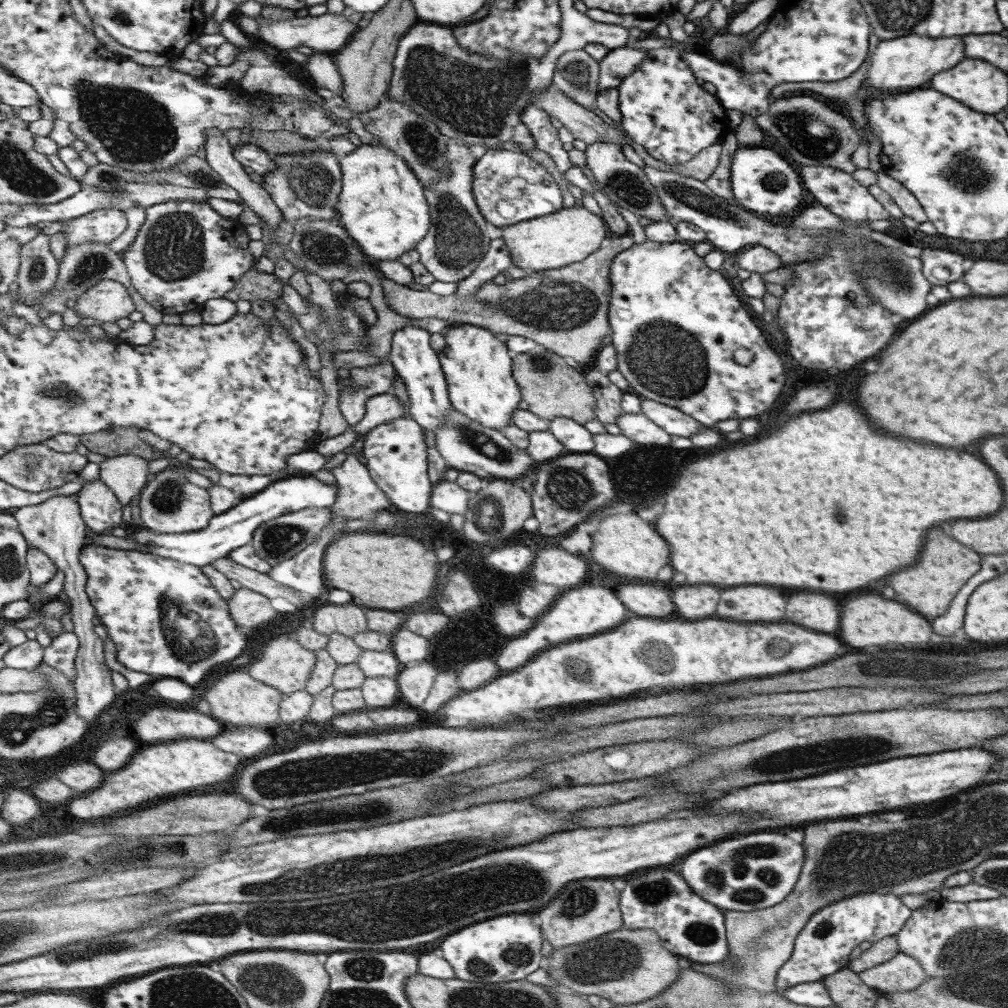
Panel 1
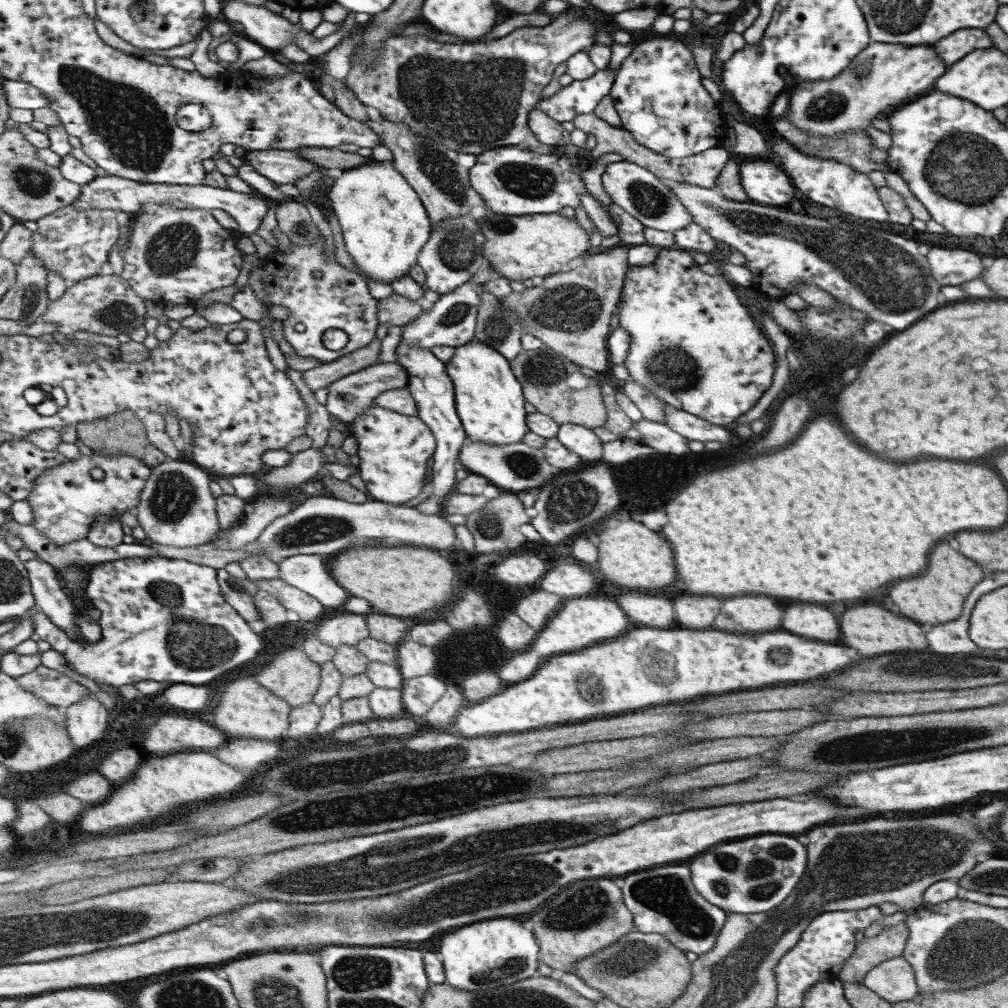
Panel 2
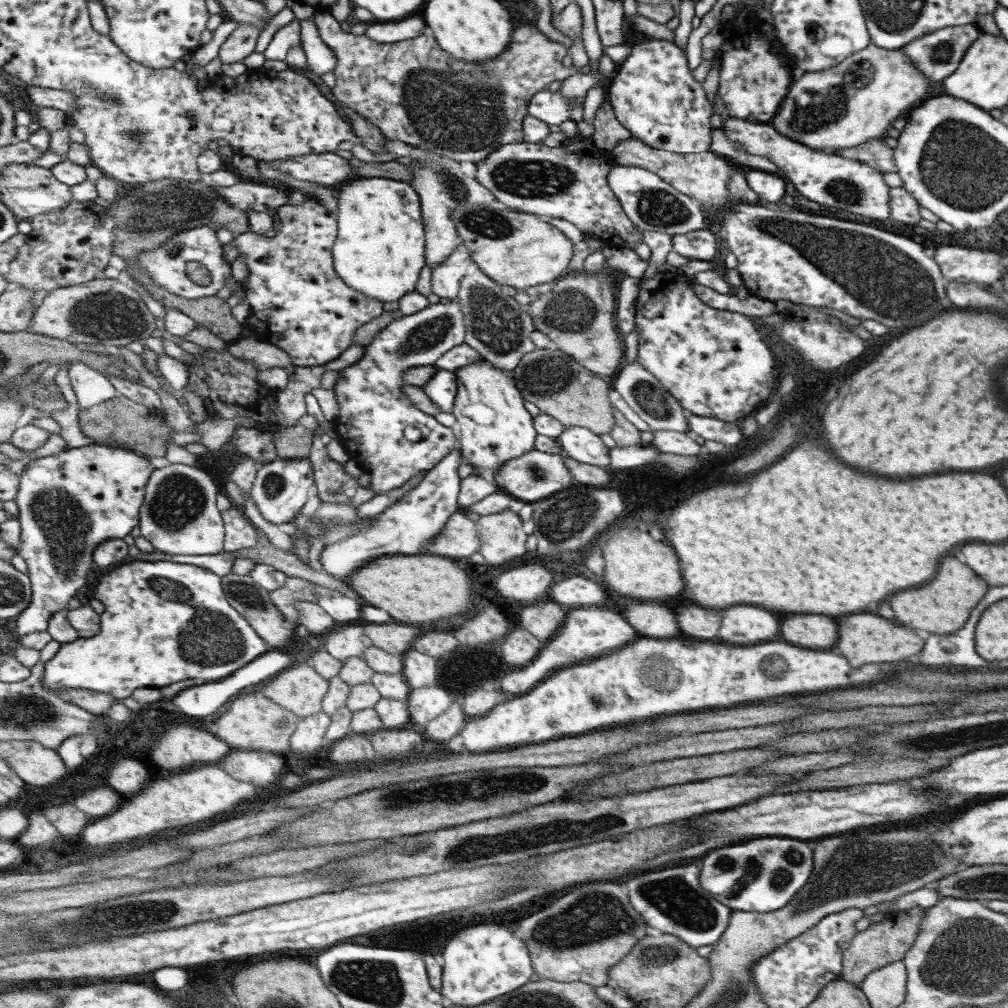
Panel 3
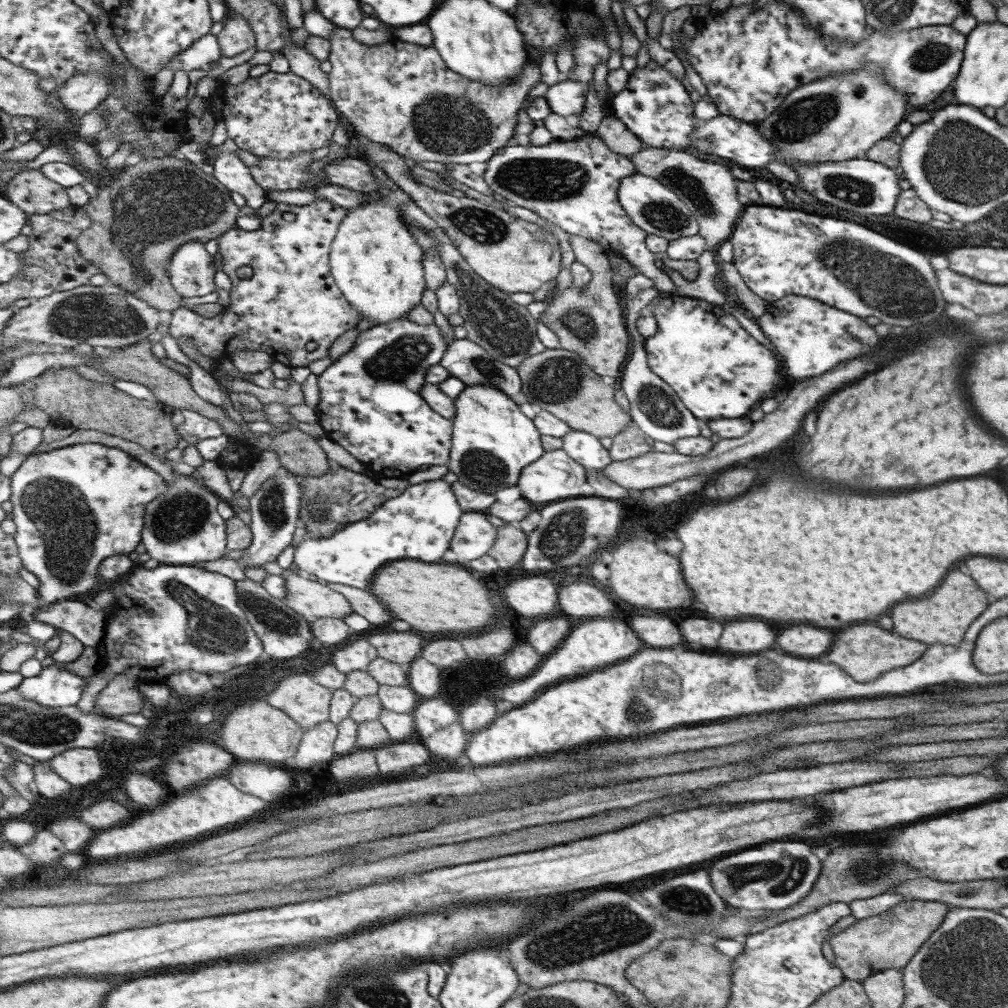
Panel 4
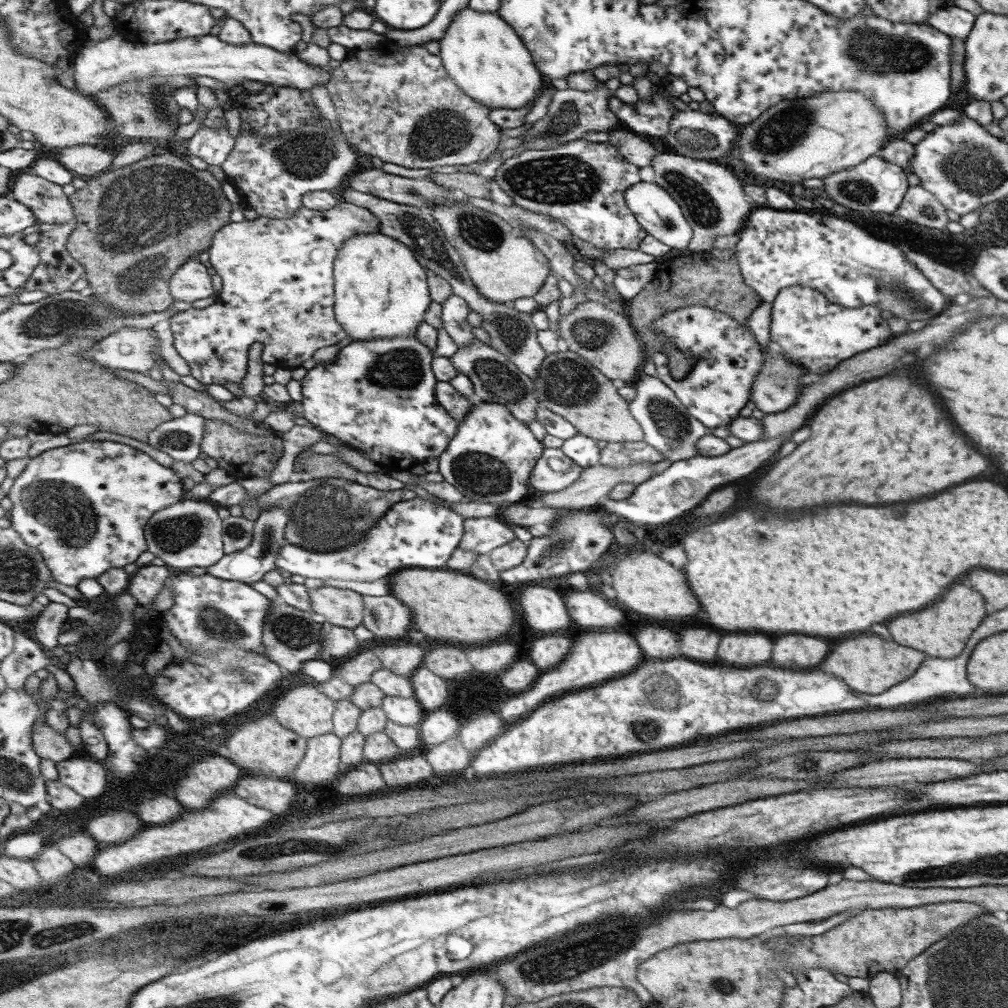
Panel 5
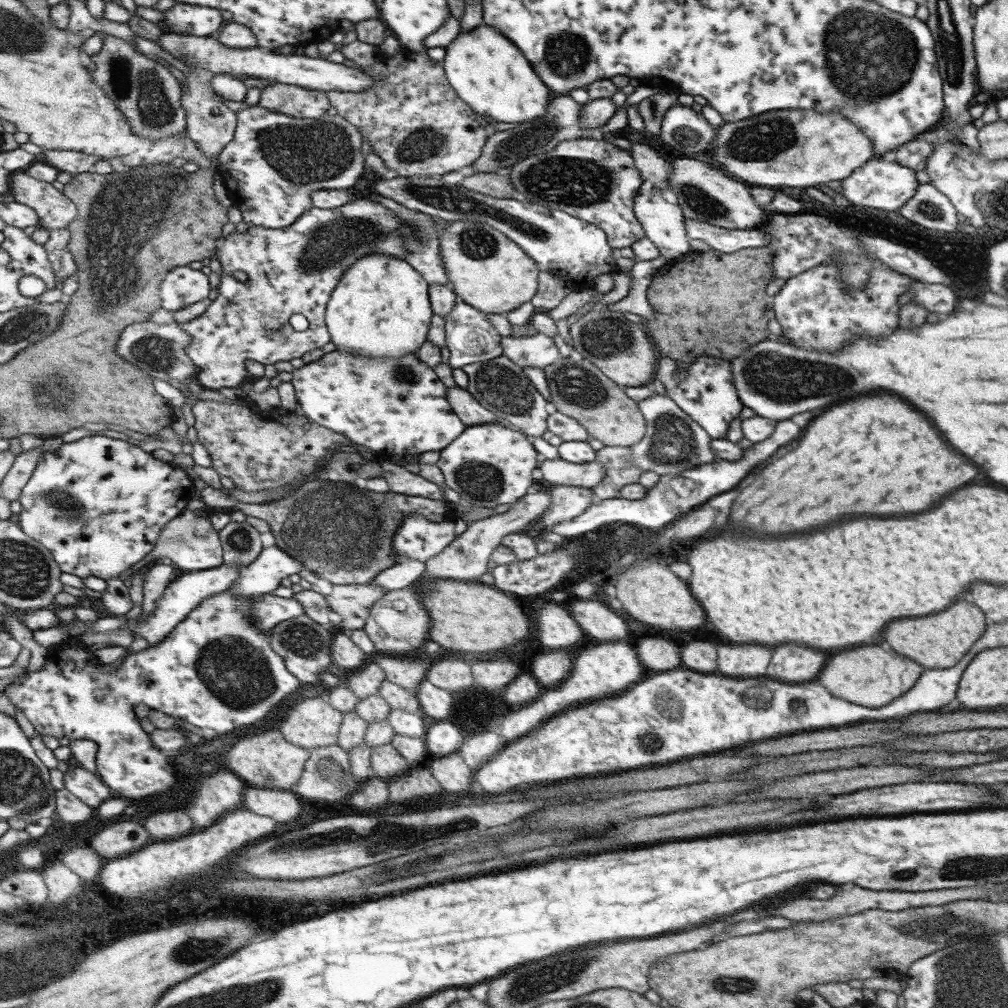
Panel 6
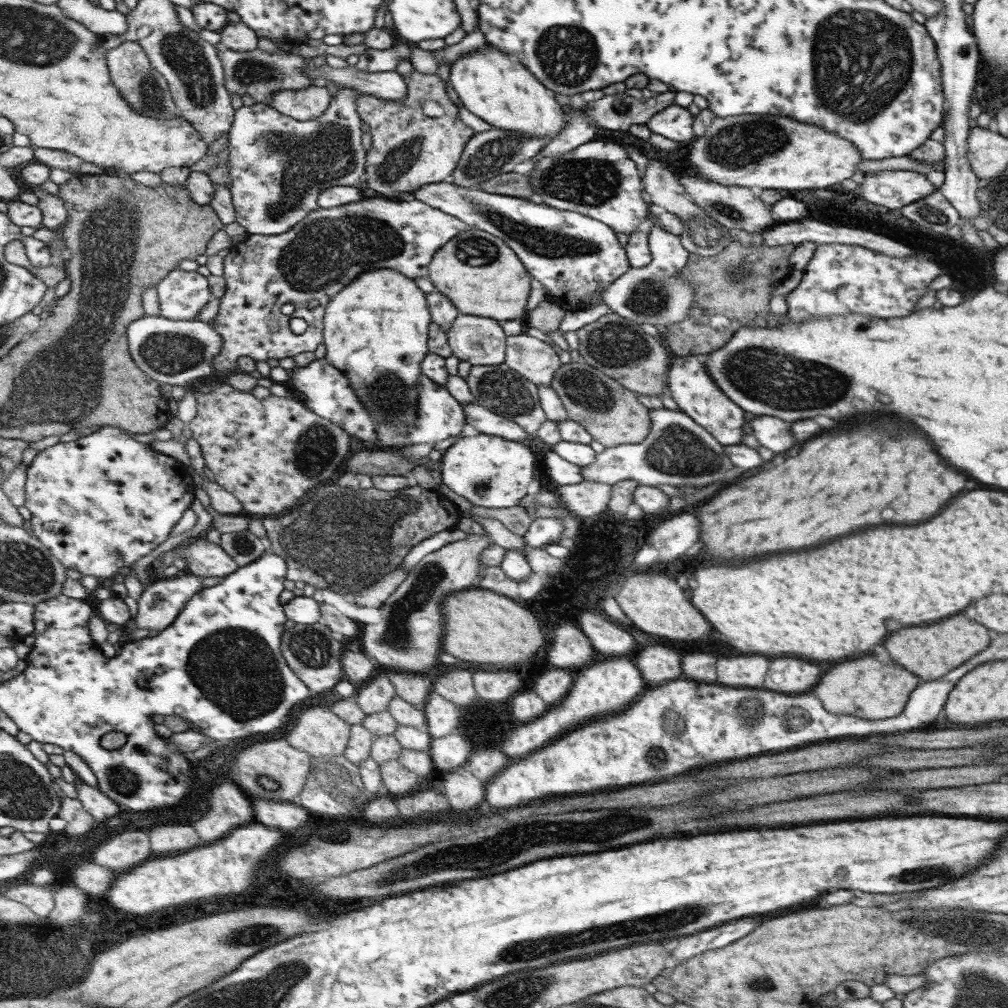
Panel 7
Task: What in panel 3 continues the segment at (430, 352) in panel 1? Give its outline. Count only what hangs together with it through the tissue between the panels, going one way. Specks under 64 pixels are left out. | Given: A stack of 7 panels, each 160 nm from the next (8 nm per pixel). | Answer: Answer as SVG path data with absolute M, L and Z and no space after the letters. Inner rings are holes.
M437 369L427 384L424 391L442 412L453 412L456 396L458 395L458 376L456 372ZM457 446L435 468L423 477L422 481L409 490L401 500L385 508L376 516L373 525L369 525L363 533L351 536L347 540L323 547L320 562L322 570L331 574L337 580L350 582L357 568L363 568L369 560L387 556L387 554L423 554L427 552L429 542L443 534L451 518L462 511L459 505L459 495L462 490L462 476L459 467L464 462L462 448ZM391 544L391 548L389 548Z

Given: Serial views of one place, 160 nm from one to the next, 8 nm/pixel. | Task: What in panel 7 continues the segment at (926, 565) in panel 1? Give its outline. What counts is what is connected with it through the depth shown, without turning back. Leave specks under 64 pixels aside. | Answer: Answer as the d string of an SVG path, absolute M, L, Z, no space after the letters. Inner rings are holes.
M963 614L949 616L945 620L935 621L929 626L911 626L891 632L885 638L885 650L894 663L919 676L921 681L929 682L946 675L952 668L963 664L979 651L987 648L992 634L982 624L965 618Z

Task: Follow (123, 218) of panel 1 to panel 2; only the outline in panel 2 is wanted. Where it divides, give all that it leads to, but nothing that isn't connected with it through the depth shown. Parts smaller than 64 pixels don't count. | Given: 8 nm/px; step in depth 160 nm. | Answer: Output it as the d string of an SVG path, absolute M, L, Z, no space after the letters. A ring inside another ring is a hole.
M71 204L39 219L37 225L31 252L43 259L48 271L58 272L67 283L99 274L121 236L117 212L110 208L78 210Z

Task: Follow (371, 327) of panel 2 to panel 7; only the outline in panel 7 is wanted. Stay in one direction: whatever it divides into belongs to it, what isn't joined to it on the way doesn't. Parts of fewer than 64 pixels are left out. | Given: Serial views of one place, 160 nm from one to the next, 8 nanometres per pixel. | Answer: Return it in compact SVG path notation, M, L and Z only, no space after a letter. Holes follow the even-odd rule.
M367 197L360 201L311 211L307 218L294 226L291 231L280 235L248 235L236 243L231 252L223 258L226 291L220 299L220 309L210 325L224 338L222 351L214 358L214 374L231 374L239 370L238 360L249 356L256 361L267 358L282 359L313 352L324 342L324 320L331 300L353 280L367 271L392 268L417 280L430 274L429 266L434 256L460 232L469 230L471 225L451 213L433 208L425 201L396 200L387 197ZM317 300L320 304L311 306ZM285 304L295 306L291 316L303 318L308 327L304 333L295 334L289 328L290 315L281 312Z

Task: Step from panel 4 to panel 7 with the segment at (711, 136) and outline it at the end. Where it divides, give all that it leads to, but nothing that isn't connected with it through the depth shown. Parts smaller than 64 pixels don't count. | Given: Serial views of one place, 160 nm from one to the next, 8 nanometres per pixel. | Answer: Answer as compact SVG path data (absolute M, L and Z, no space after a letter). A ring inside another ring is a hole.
M675 105L662 106L659 112L656 112L647 126L651 129L652 133L663 136L680 143L689 143L695 139L693 135L694 114L687 108Z

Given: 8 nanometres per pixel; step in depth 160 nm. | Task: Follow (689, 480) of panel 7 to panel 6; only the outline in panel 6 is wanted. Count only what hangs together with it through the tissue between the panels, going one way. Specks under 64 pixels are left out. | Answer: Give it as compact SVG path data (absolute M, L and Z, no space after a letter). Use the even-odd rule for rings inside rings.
M653 393L638 402L648 424L647 434L641 442L631 446L630 459L643 471L651 470L659 477L669 474L678 476L683 469L690 469L698 464L719 459L709 448L710 436L690 417L685 414L666 394ZM561 457L541 459L537 468L537 477L555 486L581 486L589 489L594 489L604 479L605 473L606 466L598 460L577 464Z

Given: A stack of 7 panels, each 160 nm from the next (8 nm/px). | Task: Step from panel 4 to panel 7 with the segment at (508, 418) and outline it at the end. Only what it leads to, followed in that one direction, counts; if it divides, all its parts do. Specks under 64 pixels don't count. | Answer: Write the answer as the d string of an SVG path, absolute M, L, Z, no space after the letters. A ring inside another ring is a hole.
M479 433L461 437L444 451L441 461L443 483L472 505L519 509L521 499L529 492L529 484L535 480L535 454L527 442L502 436Z

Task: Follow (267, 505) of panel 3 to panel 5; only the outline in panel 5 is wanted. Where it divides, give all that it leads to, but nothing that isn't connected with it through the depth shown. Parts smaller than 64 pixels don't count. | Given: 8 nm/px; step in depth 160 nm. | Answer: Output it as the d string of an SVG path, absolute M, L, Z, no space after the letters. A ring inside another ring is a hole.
M277 506L262 510L260 517L255 521L254 540L251 546L241 551L225 554L217 564L207 568L207 574L221 578L221 580L237 580L249 585L263 581L263 576L267 572L277 569L277 557L283 546L287 544L285 538L287 525L289 525L289 516L285 508Z

